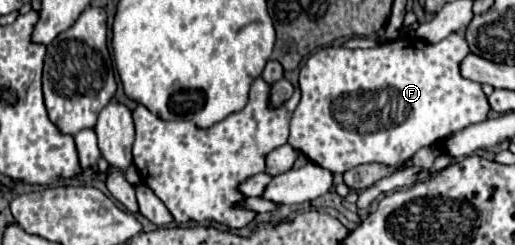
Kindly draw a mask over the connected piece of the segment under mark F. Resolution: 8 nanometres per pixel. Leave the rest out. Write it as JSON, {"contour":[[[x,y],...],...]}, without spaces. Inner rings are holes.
{"contour":[[[405,34],[367,50],[349,50],[341,46],[317,50],[299,72],[301,102],[291,120],[289,144],[333,174],[345,174],[347,170],[369,162],[403,170],[405,162],[411,160],[423,146],[445,140],[487,118],[489,104],[481,84],[461,76],[459,66],[467,54],[469,48],[461,34],[449,34],[437,44],[429,44],[425,40],[419,42],[417,36]]]}

